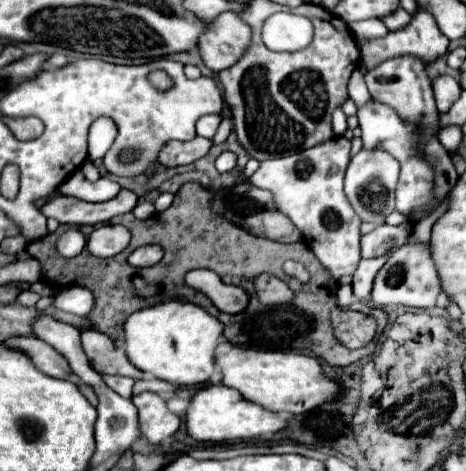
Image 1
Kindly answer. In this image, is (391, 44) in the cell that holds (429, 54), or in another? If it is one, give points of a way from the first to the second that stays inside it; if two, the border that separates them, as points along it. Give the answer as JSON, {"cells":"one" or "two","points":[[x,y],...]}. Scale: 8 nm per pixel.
{"cells":"one","points":[[410,48]]}

